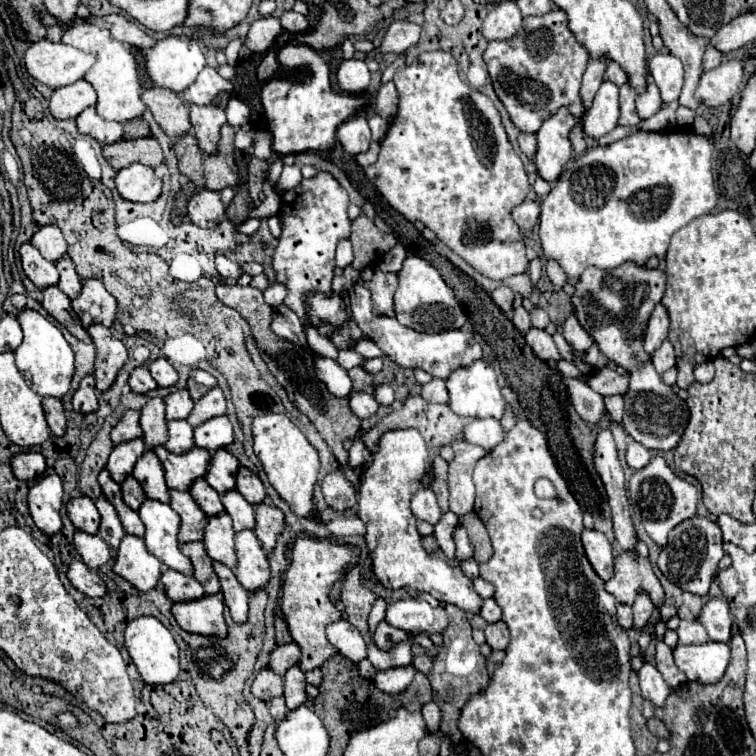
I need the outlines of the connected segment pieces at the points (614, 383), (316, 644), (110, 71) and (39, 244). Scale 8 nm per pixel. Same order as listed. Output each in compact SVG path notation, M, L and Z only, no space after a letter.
M602 368L600 372L594 372L590 378L586 378L588 386L598 392L600 396L612 396L612 394L620 394L624 396L628 392L628 380L630 374L618 374L616 370L610 368Z
M300 536L294 546L288 552L290 566L284 572L282 580L282 614L288 624L290 636L294 644L298 644L302 656L300 656L300 670L310 672L314 668L320 668L330 656L336 654L336 648L326 640L324 628L330 622L340 620L340 612L334 608L334 604L328 598L330 586L344 578L344 572L358 560L358 554L346 544L338 544L332 540L316 540L310 536Z
M76 22L72 28L68 28L62 36L64 44L70 44L74 48L80 48L92 56L96 56L94 66L86 72L84 80L92 84L92 88L98 94L98 104L96 104L96 112L106 118L106 120L114 120L114 122L128 122L132 118L142 116L144 112L144 102L140 100L142 94L142 86L138 80L138 70L136 70L136 60L130 52L130 48L122 42L116 42L110 38L110 32L104 28L98 28L94 24L88 22Z
M54 224L40 226L40 228L34 232L30 244L32 244L34 248L38 248L40 254L42 254L46 260L50 260L50 262L60 260L60 258L66 254L64 236L62 236L60 228L54 226Z

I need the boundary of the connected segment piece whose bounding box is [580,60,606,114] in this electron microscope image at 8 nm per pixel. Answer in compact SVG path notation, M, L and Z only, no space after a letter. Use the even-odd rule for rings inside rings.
M590 60L588 62L588 68L586 68L584 78L582 78L582 88L580 88L580 98L582 98L582 104L584 104L584 114L590 110L594 94L598 92L600 84L602 84L604 68L606 68L606 60Z

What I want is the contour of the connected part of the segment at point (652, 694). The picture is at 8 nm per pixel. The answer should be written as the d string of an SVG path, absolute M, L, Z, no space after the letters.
M644 664L638 672L638 678L640 678L640 688L642 688L642 696L648 698L652 704L656 706L662 706L664 700L668 698L670 694L670 686L664 682L662 674L650 666L650 664Z

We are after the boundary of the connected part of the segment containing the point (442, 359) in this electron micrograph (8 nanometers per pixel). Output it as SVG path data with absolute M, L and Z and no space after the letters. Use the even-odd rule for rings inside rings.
M356 284L356 286L350 288L348 294L350 294L350 302L352 302L352 318L356 320L362 334L366 338L370 338L392 362L396 362L400 366L422 368L428 374L446 380L450 376L452 368L468 366L468 364L482 358L482 348L476 342L472 332L448 330L448 332L440 332L440 334L420 334L420 332L414 332L412 328L402 326L396 318L376 314L372 310L372 296L370 296L368 288Z

